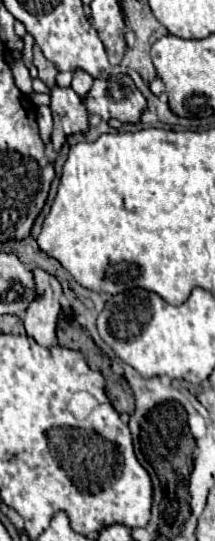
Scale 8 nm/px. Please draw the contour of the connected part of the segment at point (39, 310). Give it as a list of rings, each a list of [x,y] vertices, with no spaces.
[[[34,267],[36,281],[36,297],[26,309],[24,329],[26,333],[40,345],[50,347],[56,343],[56,319],[60,313],[60,295],[62,287],[54,275]]]

